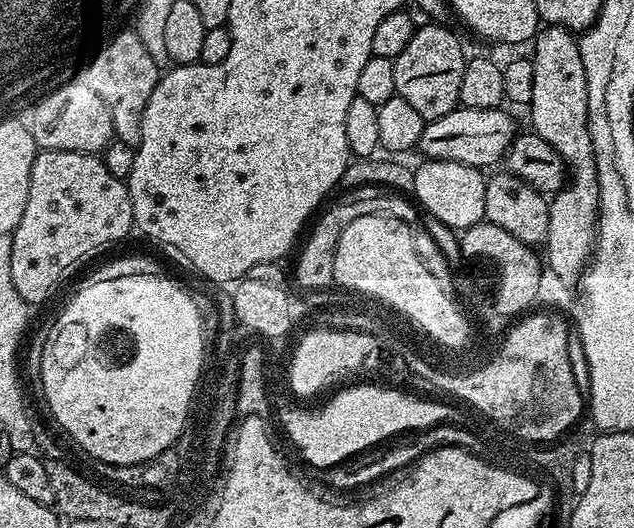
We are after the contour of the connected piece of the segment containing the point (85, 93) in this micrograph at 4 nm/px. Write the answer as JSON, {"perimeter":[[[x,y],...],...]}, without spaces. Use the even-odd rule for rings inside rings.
{"perimeter":[[[68,82],[52,89],[33,108],[33,117],[27,120],[29,133],[35,138],[38,149],[51,152],[104,153],[114,143],[111,110],[107,110],[103,98],[84,82]]]}

